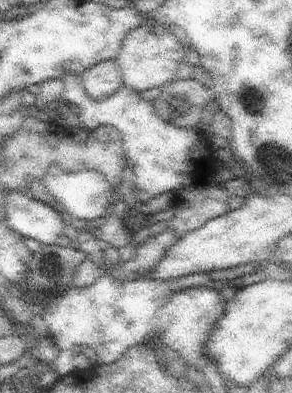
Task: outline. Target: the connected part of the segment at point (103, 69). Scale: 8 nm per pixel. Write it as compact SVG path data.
M105 60L83 72L85 91L98 102L110 98L123 86L124 81L116 60Z

